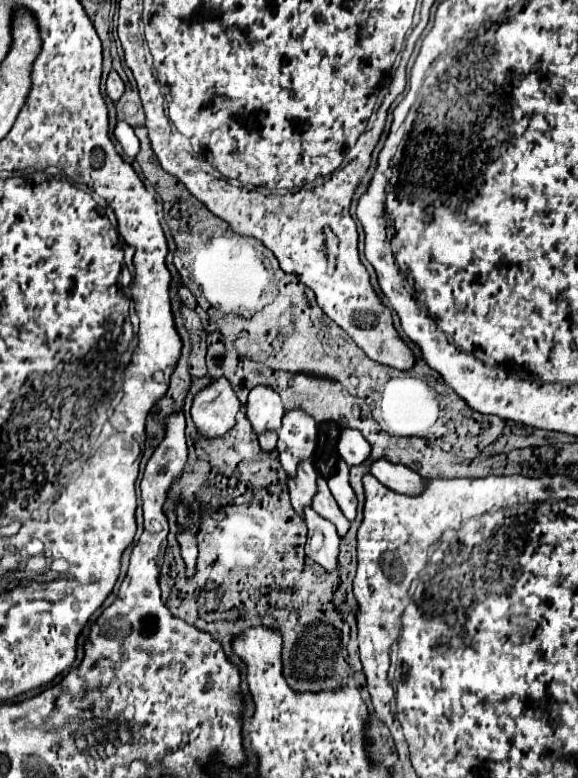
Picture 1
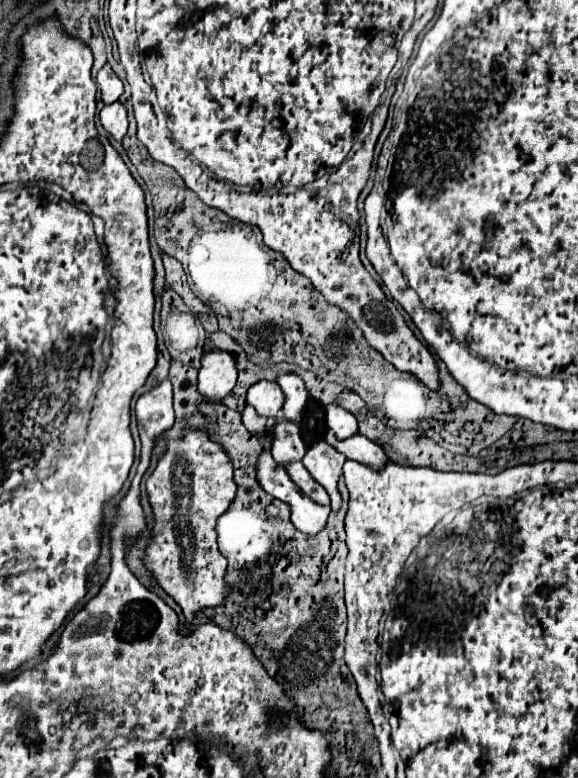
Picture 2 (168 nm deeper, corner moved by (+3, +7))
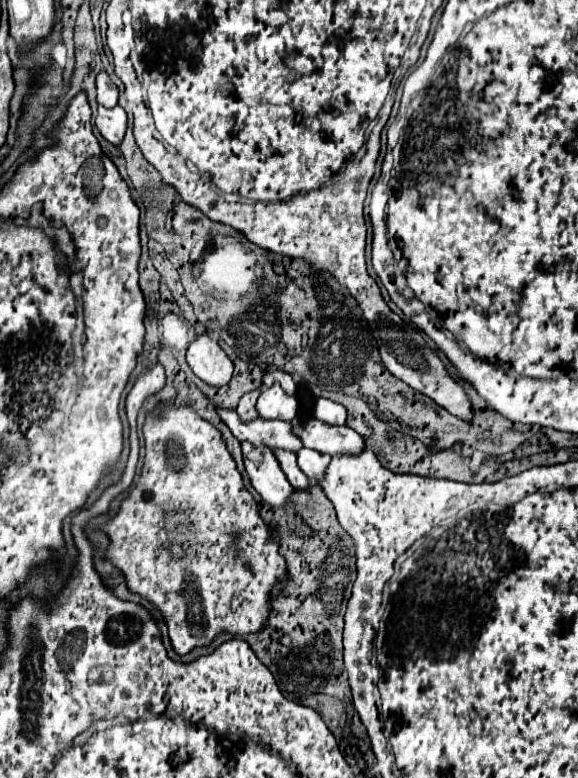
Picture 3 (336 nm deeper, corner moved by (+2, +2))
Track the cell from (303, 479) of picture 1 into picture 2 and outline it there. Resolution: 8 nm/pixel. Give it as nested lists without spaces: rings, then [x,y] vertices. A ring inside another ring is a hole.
[[[282,417],[270,419],[266,429],[258,435],[258,439],[264,441],[266,435],[272,435],[270,451],[272,451],[272,457],[282,465],[288,465],[290,461],[300,461],[302,453],[306,453],[306,445],[300,437],[298,423],[294,421],[288,421]]]

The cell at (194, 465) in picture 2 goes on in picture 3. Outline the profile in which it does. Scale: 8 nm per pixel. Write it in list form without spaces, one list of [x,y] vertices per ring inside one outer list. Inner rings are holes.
[[[161,408],[161,416],[147,416],[147,422],[143,426],[143,436],[145,436],[145,464],[143,464],[143,472],[141,472],[141,478],[139,478],[139,484],[135,488],[129,490],[129,496],[127,500],[121,504],[121,510],[119,514],[109,520],[103,530],[109,534],[111,538],[111,546],[109,546],[109,552],[107,556],[111,558],[111,562],[123,570],[125,578],[127,578],[127,584],[133,592],[139,592],[141,596],[149,598],[161,612],[163,612],[163,618],[169,626],[169,638],[171,638],[171,644],[173,648],[181,654],[187,654],[191,652],[195,646],[207,646],[219,632],[231,632],[231,634],[249,634],[249,632],[259,632],[263,628],[263,624],[267,622],[267,614],[271,610],[271,602],[269,602],[269,590],[273,588],[275,580],[283,580],[285,578],[285,560],[283,556],[279,554],[277,550],[277,542],[271,540],[271,528],[261,520],[259,516],[259,508],[257,508],[257,502],[253,500],[253,496],[245,490],[243,486],[243,480],[241,480],[241,474],[235,466],[235,460],[231,458],[231,454],[227,452],[225,448],[225,442],[221,440],[221,434],[215,426],[211,426],[207,420],[199,418],[191,408]],[[169,512],[187,512],[189,518],[183,520],[183,522],[175,522],[173,526],[173,536],[171,536],[171,526],[169,526],[169,518],[167,514]],[[221,544],[221,546],[219,546]],[[273,550],[273,554],[271,554]],[[233,558],[239,558],[243,562],[243,570],[241,566],[235,566],[235,560]]]

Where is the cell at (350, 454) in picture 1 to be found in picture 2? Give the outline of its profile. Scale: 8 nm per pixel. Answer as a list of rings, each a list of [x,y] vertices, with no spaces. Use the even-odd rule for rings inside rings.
[[[326,405],[326,425],[336,433],[338,439],[350,437],[350,433],[358,431],[354,415],[340,405]]]

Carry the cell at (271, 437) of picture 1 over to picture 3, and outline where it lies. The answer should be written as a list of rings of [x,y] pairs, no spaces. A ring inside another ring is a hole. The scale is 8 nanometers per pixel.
[[[259,390],[249,392],[249,394],[245,394],[245,396],[239,400],[237,414],[239,414],[239,418],[241,418],[243,422],[251,422],[251,420],[255,420],[255,418],[259,416],[257,410],[255,410],[255,400],[257,400],[257,396],[259,396]]]

